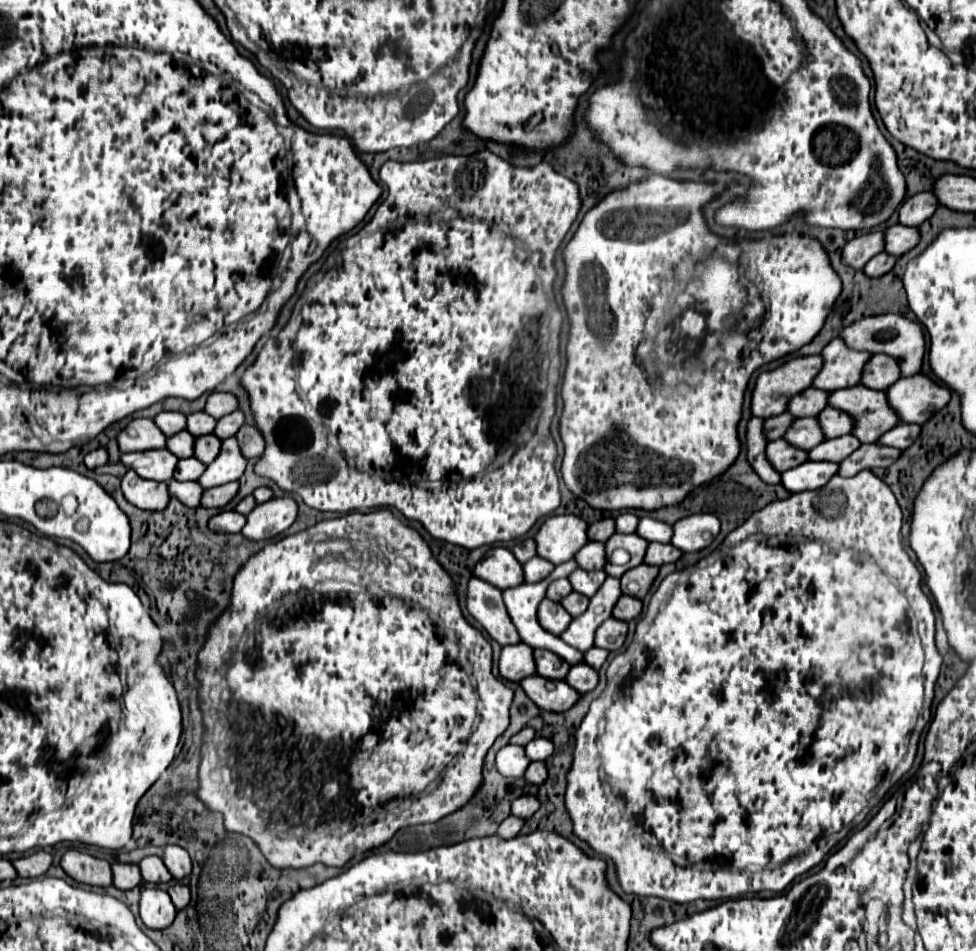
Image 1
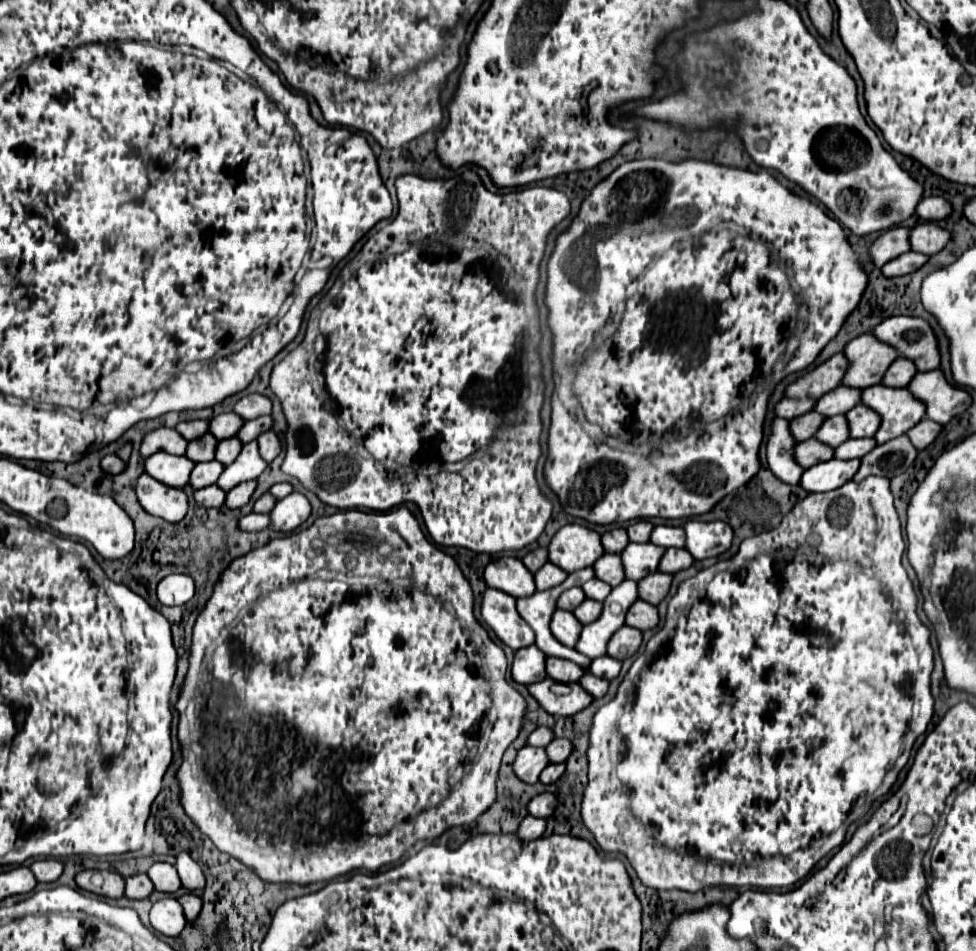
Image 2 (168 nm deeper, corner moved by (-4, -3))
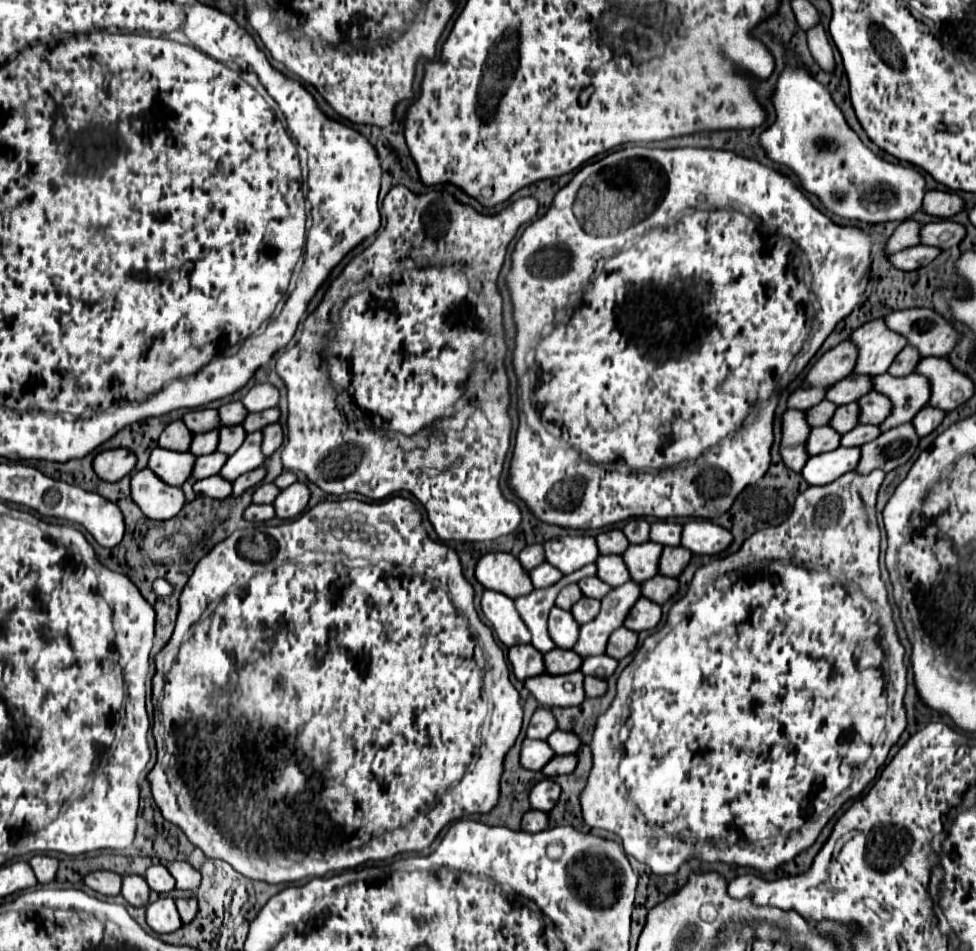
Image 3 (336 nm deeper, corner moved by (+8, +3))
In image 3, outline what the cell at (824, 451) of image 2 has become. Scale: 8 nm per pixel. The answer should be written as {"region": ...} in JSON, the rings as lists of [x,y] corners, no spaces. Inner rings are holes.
{"region":[[[822,425],[822,427],[814,427],[806,449],[810,455],[818,455],[818,453],[826,453],[826,451],[834,451],[836,447],[840,447],[840,437],[838,431],[834,431],[830,425]]]}

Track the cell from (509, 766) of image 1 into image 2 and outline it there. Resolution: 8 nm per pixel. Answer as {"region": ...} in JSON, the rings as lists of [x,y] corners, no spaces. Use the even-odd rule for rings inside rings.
{"region":[[[522,747],[514,759],[514,773],[518,779],[526,781],[526,783],[536,783],[540,771],[548,765],[548,757],[546,751],[542,747]]]}

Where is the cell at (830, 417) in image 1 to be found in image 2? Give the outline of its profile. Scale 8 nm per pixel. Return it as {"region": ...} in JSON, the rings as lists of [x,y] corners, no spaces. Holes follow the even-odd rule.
{"region":[[[862,403],[856,405],[854,409],[850,409],[846,413],[846,419],[850,425],[850,439],[874,437],[874,433],[880,427],[880,415],[868,407],[862,407]]]}

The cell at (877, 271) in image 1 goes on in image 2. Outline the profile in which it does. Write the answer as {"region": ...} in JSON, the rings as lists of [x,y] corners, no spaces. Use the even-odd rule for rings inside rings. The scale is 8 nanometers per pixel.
{"region":[[[908,251],[908,253],[902,253],[898,255],[896,259],[888,261],[884,267],[882,267],[882,273],[886,277],[898,277],[898,275],[906,275],[906,273],[912,273],[916,271],[918,267],[922,267],[926,263],[926,255],[922,253],[914,253],[914,251]]]}

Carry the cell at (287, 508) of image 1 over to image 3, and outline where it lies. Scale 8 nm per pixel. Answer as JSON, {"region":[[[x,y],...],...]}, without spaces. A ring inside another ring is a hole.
{"region":[[[298,481],[276,497],[274,509],[280,519],[292,519],[292,517],[298,517],[306,509],[308,501],[310,501],[310,489],[306,487],[306,483]]]}

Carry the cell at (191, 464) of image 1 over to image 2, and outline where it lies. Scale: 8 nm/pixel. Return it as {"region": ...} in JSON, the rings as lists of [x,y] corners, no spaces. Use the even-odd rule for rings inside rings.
{"region":[[[210,461],[210,463],[196,463],[192,473],[190,473],[190,485],[194,489],[202,489],[208,485],[214,485],[218,475],[222,473],[222,465],[218,461]]]}

